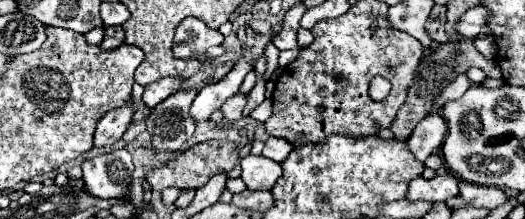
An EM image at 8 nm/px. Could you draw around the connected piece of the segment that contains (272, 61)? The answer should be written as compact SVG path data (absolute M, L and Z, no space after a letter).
M270 42L266 48L264 48L264 58L266 58L266 72L264 74L264 79L269 81L272 74L280 68L278 66L278 56L280 56L280 50Z

